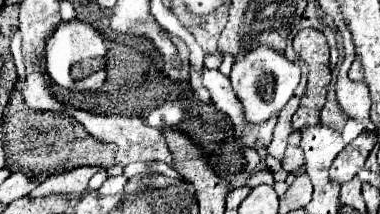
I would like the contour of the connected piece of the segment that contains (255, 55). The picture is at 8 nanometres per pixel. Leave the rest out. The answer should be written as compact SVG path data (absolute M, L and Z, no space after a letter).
M258 45L252 51L246 51L244 55L238 55L234 59L230 81L244 105L246 119L252 123L258 123L258 121L266 121L268 117L284 109L286 101L294 95L294 89L300 83L300 67L288 61L286 55L278 53L276 49L268 45Z

